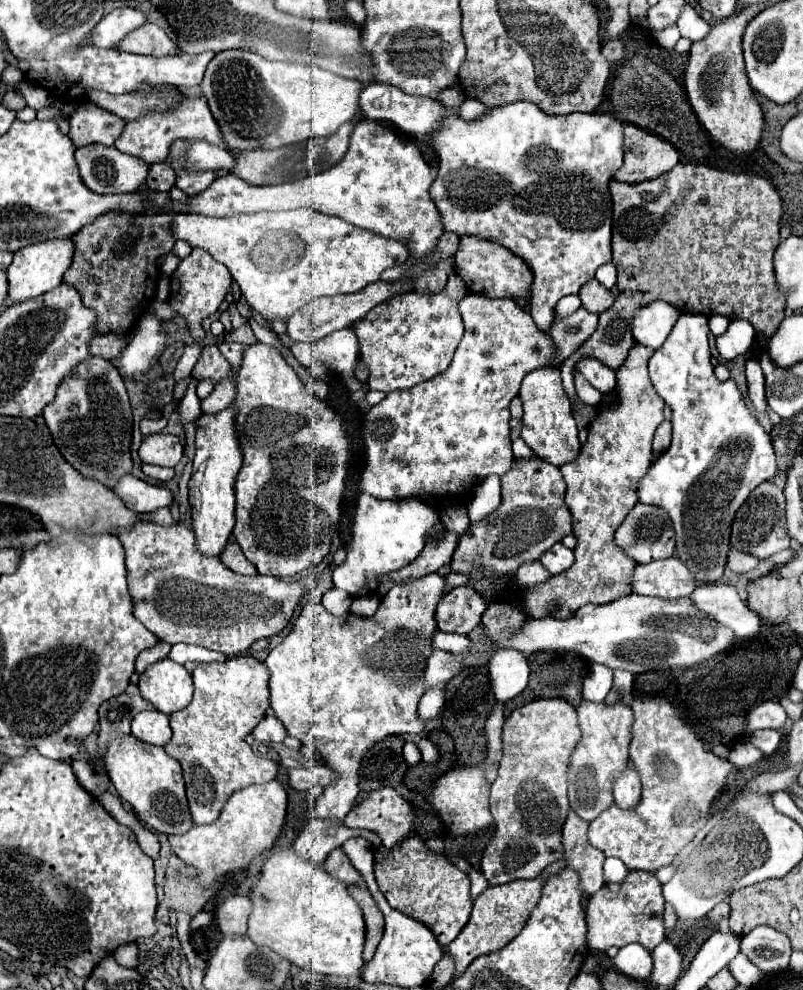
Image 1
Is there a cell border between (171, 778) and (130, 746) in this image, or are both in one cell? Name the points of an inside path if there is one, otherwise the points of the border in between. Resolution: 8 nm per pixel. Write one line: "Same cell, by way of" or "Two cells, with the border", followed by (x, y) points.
Same cell, by way of (152, 764)

